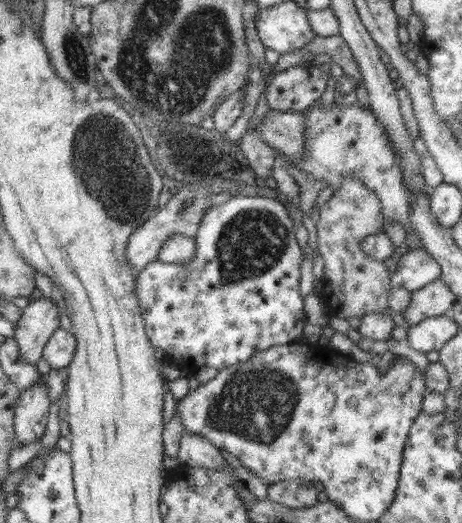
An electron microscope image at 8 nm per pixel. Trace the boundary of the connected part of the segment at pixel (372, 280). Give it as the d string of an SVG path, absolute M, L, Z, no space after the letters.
M344 179L330 200L320 207L317 227L317 250L324 262L323 286L319 297L329 316L346 321L351 316L363 318L369 313L381 313L388 308L392 266L385 261L371 259L361 251L367 236L384 233L385 221L381 203L370 188L360 180Z

